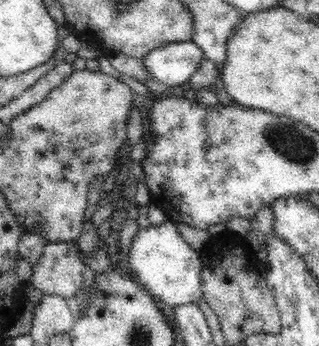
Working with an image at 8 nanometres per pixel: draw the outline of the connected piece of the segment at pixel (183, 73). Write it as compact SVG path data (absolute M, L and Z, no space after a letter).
M191 40L166 43L142 59L145 69L154 81L168 86L187 86L189 78L205 58L203 50Z

